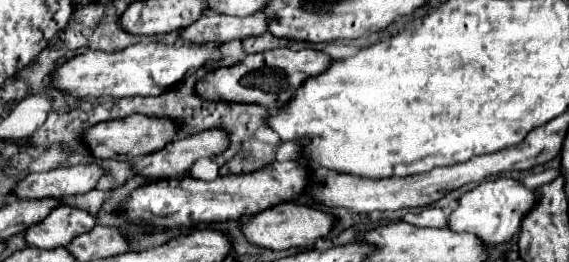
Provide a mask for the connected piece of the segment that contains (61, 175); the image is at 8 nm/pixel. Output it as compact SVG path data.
M75 165L61 167L45 173L31 173L17 185L17 197L21 199L45 199L45 197L71 197L89 193L97 187L99 179L107 173L101 165Z

